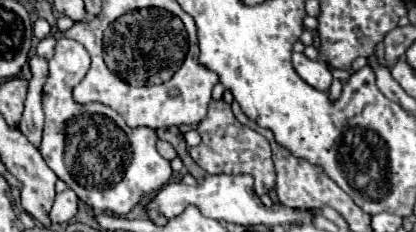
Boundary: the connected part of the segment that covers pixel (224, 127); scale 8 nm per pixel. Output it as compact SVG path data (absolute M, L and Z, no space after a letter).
M212 100L208 106L208 116L198 124L196 130L202 136L202 142L198 146L190 146L188 152L192 160L208 174L250 174L254 178L254 190L258 196L274 188L276 172L270 158L272 154L268 140L258 132L250 130L248 126L242 126L234 118L228 102Z

